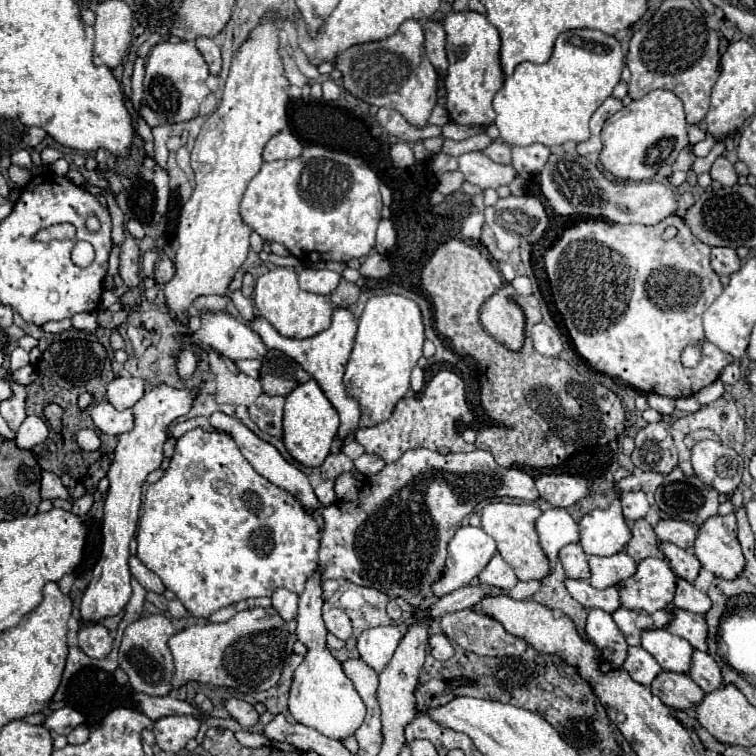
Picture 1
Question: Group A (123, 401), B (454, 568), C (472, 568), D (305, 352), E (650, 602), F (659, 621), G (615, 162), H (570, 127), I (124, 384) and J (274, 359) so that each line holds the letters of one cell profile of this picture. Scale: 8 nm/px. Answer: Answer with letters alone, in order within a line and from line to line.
A I
B C
D
E
F
G
H
J

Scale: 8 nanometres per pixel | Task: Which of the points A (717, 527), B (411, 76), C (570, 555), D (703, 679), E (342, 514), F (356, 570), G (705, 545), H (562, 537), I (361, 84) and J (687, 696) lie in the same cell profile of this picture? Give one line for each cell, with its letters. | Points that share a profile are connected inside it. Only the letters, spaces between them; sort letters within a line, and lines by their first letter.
A G
B I
C
D
E F
H
J

